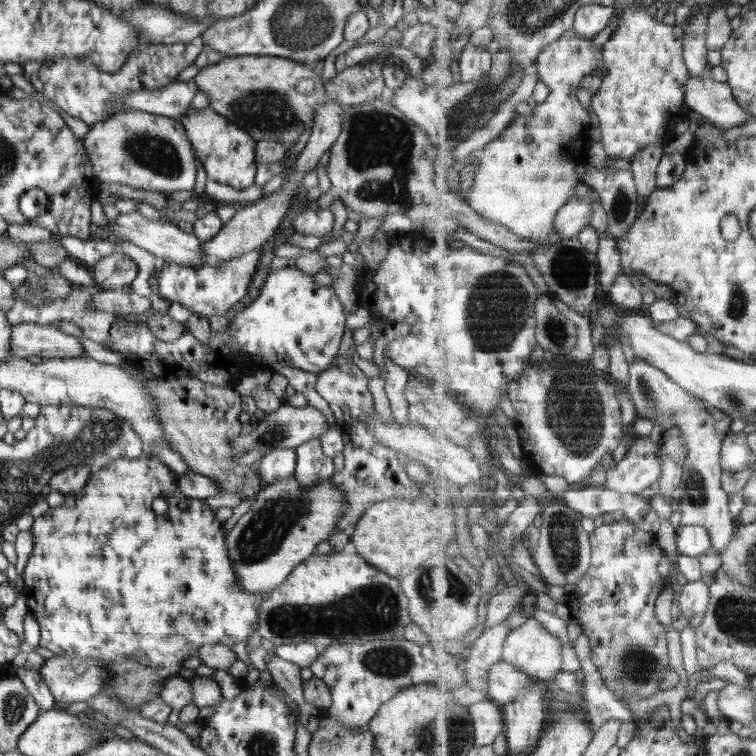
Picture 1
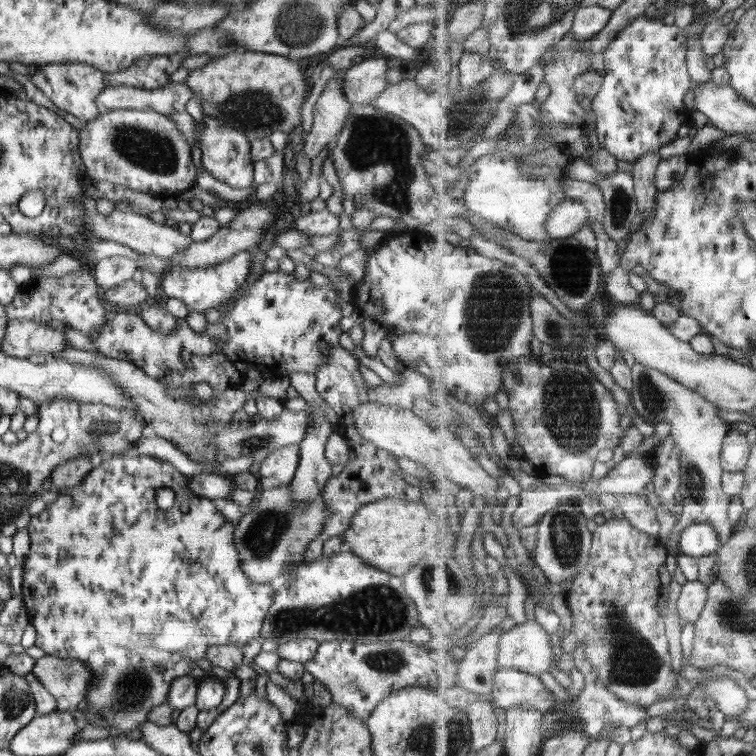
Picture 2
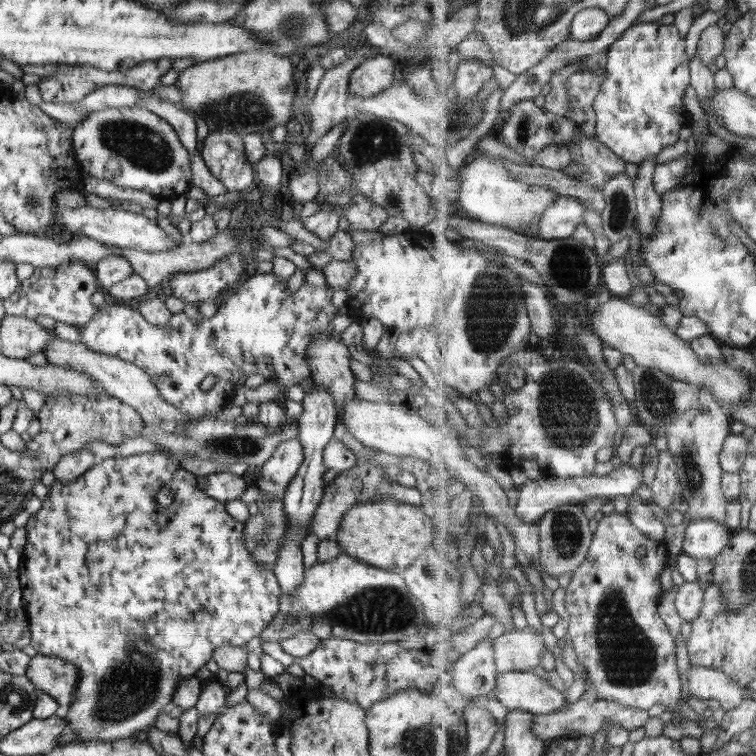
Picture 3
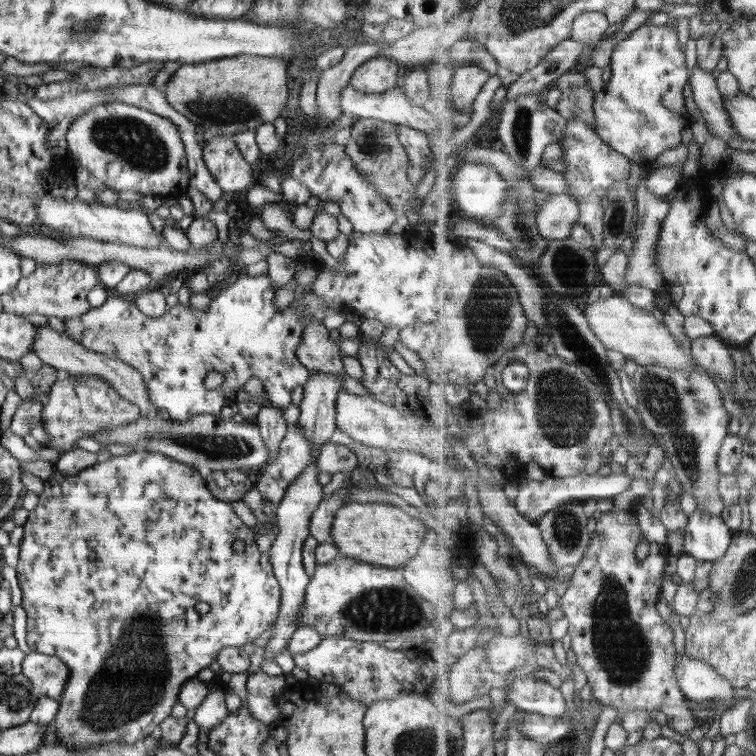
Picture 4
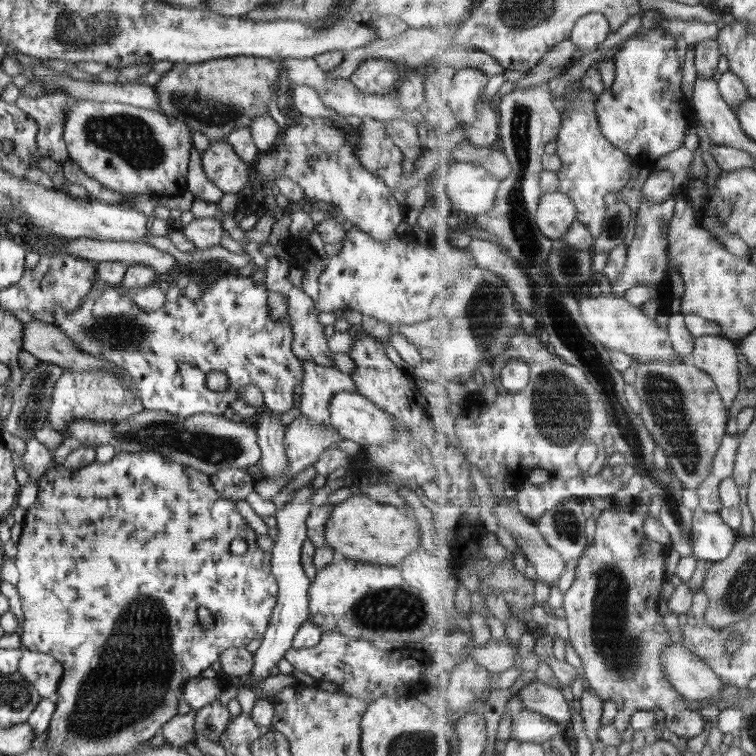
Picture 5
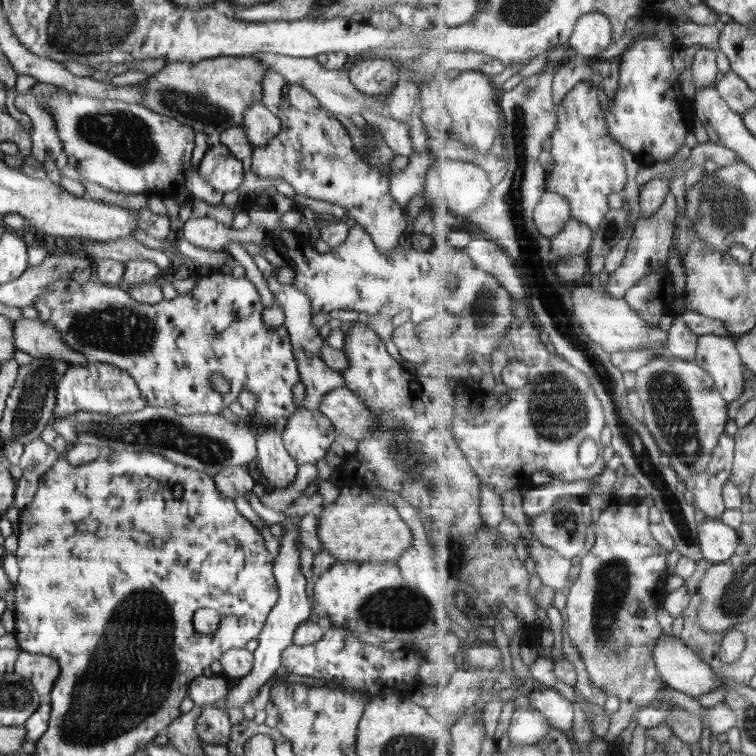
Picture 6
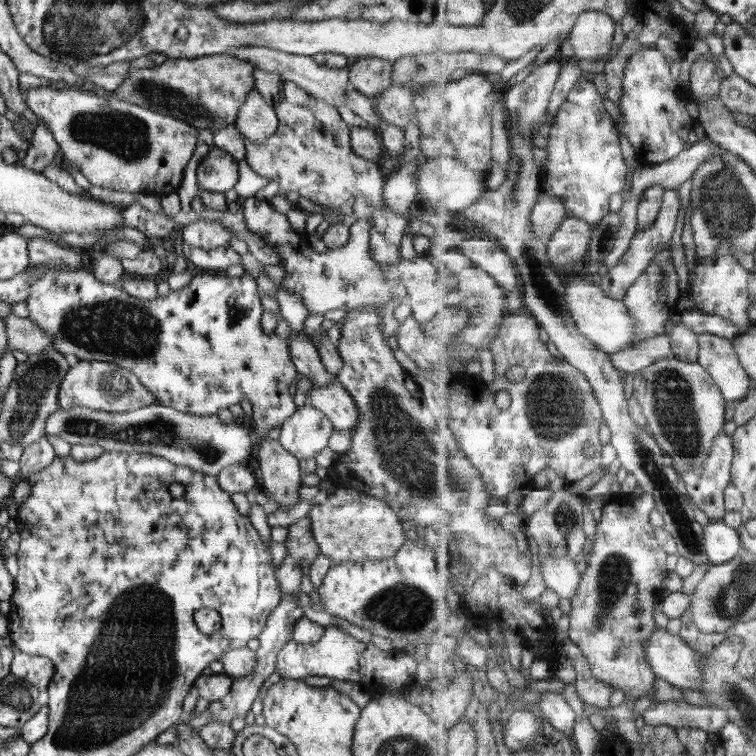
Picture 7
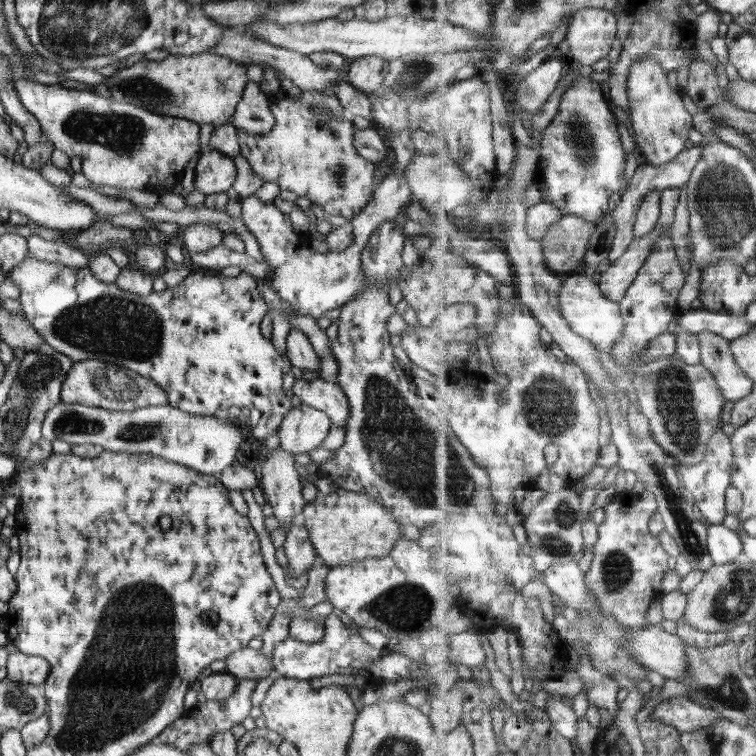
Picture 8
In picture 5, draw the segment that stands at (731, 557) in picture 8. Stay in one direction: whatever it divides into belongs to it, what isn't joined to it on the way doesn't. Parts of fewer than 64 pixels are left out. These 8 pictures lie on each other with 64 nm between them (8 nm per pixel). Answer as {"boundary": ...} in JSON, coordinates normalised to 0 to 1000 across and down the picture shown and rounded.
{"boundary":[[[929,669],[919,675],[918,725],[931,741],[954,742],[968,735],[979,701],[970,698],[951,677],[938,677]]]}

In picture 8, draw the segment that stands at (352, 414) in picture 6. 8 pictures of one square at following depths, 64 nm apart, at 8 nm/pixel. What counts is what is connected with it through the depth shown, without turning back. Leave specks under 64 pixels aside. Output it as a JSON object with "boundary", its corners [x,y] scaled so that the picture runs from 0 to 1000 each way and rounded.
{"boundary":[[[393,493],[388,519],[402,536],[430,545],[439,561],[458,563],[458,556],[463,553],[463,536],[447,505],[433,504],[427,499],[406,504]]]}

